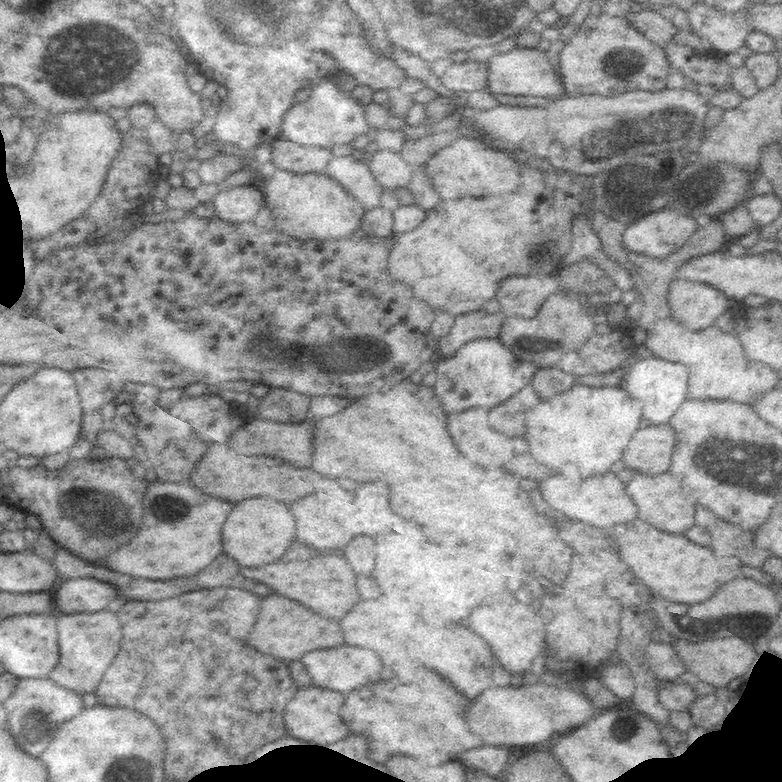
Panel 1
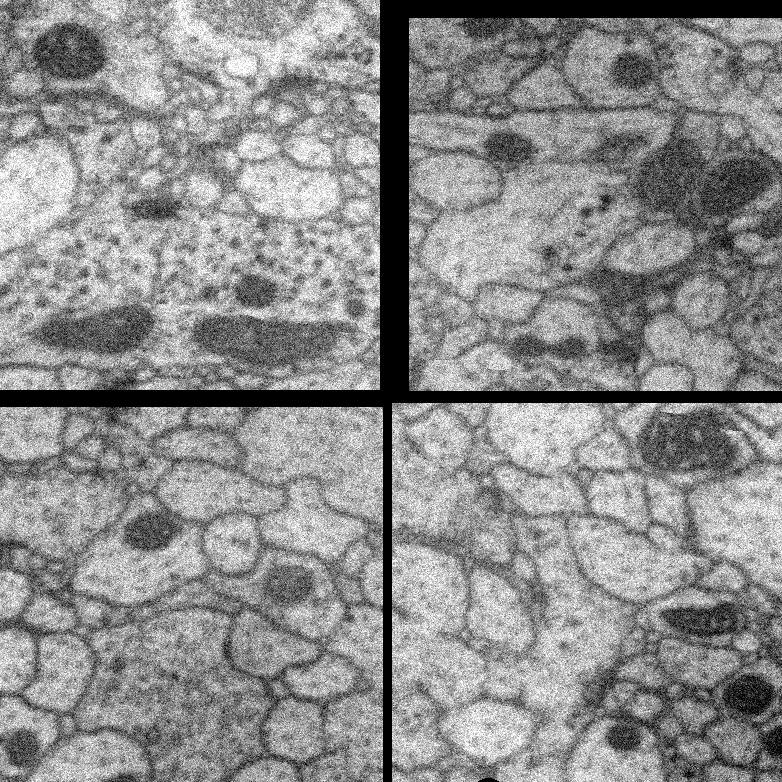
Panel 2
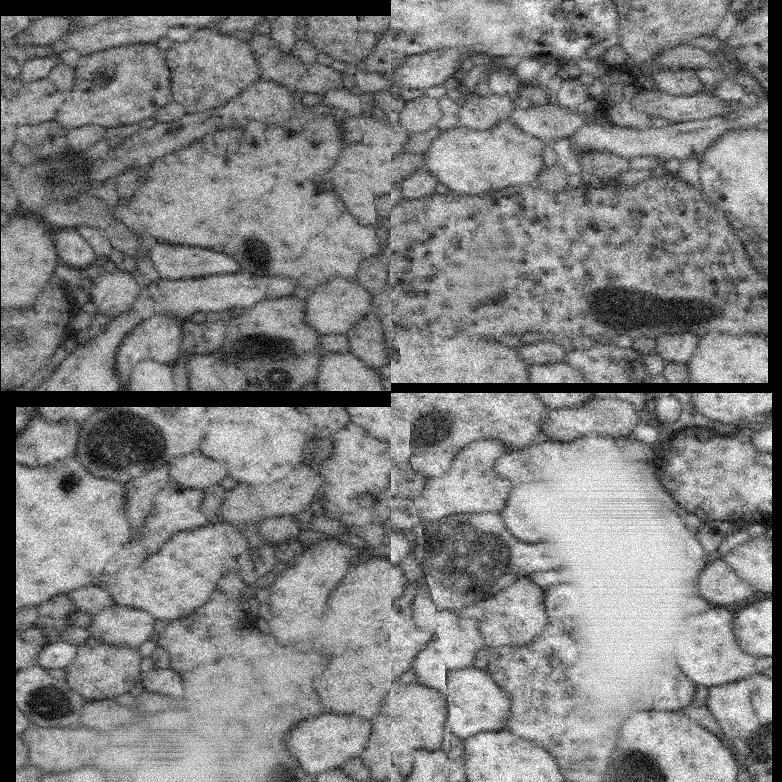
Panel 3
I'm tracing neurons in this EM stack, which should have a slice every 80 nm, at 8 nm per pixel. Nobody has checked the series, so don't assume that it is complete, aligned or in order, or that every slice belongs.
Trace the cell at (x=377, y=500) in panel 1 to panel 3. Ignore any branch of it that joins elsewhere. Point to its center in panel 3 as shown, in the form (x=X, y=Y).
(x=473, y=486)

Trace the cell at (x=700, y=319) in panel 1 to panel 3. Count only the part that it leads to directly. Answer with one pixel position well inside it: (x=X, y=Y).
(x=114, y=291)

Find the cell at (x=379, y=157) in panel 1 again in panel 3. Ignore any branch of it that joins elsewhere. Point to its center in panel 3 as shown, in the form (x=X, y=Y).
(x=419, y=115)

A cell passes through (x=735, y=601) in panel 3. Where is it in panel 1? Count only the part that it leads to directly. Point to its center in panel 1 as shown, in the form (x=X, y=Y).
(x=85, y=595)

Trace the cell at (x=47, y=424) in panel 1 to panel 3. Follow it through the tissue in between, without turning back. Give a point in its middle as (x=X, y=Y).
(x=731, y=374)

